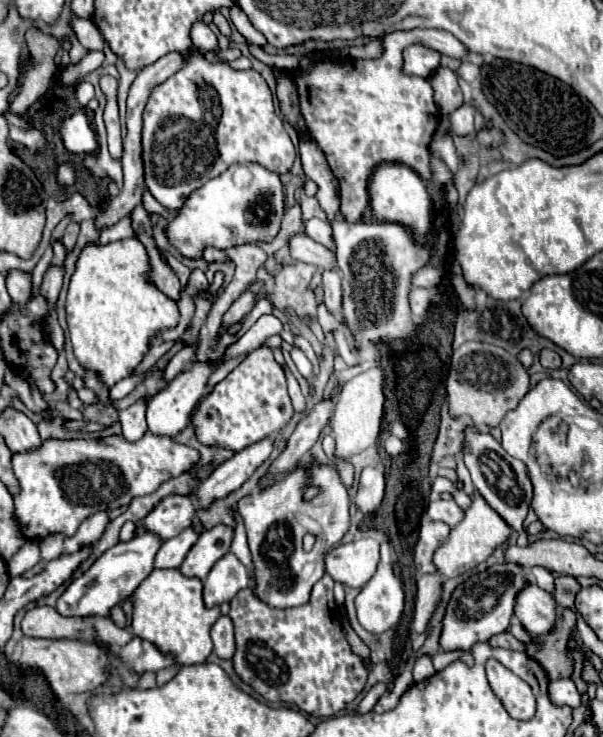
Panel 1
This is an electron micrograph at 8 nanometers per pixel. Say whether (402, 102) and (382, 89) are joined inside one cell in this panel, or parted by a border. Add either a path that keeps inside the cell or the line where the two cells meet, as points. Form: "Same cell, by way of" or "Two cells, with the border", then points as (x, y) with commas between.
Same cell, by way of (393, 97)

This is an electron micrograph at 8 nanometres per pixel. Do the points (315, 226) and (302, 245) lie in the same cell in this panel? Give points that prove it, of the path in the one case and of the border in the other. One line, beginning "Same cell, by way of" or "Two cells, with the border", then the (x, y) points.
Two cells, with the border (303, 232), (306, 233), (307, 236), (310, 236), (315, 242), (318, 242), (319, 244), (325, 246), (325, 248), (328, 248), (329, 250), (335, 252)

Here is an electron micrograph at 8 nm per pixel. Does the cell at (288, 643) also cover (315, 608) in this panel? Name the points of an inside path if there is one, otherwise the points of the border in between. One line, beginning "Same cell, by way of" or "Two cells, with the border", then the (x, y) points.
Same cell, by way of (299, 613), (311, 620)

